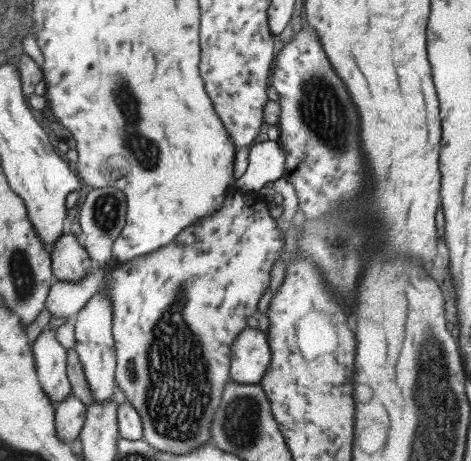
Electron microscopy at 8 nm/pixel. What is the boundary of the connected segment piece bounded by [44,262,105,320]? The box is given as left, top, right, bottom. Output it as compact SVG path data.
M90 262L90 270L81 282L56 281L51 285L44 308L50 312L51 316L72 319L99 288L104 276L105 268Z

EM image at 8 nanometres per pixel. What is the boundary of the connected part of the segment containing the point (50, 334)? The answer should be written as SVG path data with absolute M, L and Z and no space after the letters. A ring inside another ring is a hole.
M43 327L30 347L39 387L47 393L51 405L63 401L71 394L71 386L65 370L67 351L57 342L56 330Z

